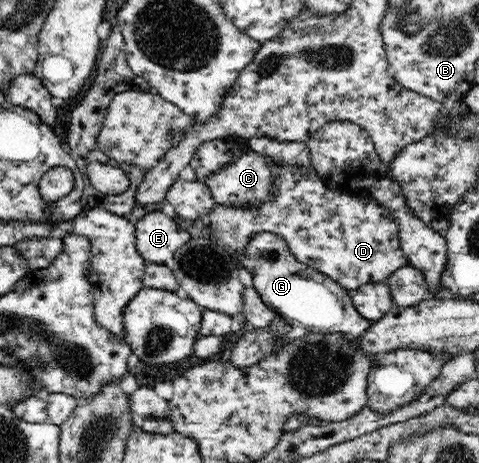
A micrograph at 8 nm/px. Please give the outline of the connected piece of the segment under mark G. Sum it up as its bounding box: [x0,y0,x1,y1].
[238,232,374,337]

